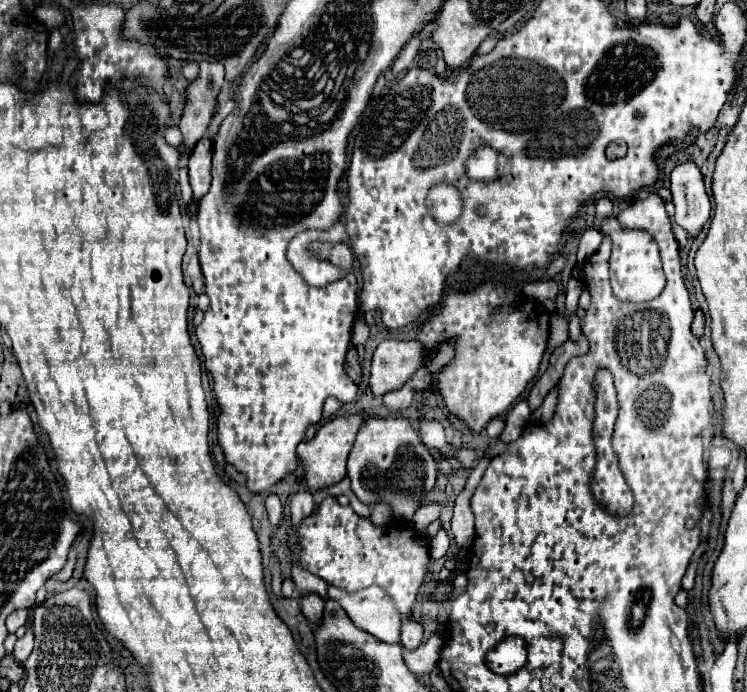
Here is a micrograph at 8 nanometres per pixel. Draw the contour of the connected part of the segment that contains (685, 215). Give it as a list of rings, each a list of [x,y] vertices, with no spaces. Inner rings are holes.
[[[694,162],[678,164],[670,176],[672,202],[676,206],[674,220],[686,230],[690,238],[696,238],[710,218],[712,206],[704,190],[702,174]]]

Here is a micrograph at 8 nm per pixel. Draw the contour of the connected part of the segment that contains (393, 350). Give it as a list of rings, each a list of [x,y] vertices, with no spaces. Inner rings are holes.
[[[384,340],[378,344],[372,358],[370,388],[374,396],[384,396],[400,388],[428,360],[428,352],[416,342]]]

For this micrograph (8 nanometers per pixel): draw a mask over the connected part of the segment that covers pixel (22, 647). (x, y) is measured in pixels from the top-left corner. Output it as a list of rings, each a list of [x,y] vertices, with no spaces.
[[[28,628],[26,634],[16,642],[16,648],[14,648],[12,654],[14,654],[14,658],[18,662],[26,662],[30,652],[32,652],[32,648],[34,648],[34,632],[32,632],[32,628]]]

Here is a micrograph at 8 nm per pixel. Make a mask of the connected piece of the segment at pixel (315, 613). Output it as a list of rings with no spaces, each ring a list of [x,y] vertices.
[[[308,594],[300,600],[300,608],[302,608],[302,614],[308,618],[308,622],[312,626],[318,626],[322,616],[324,616],[324,600],[318,596],[318,594]]]

